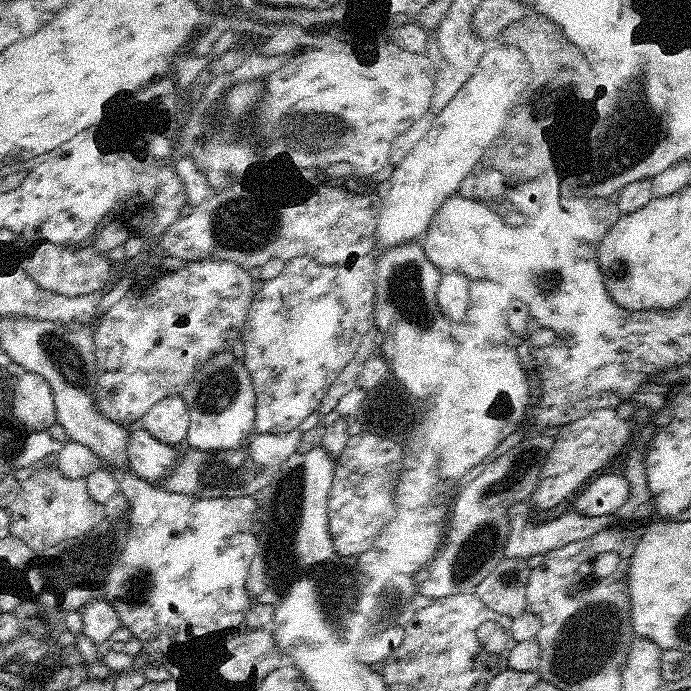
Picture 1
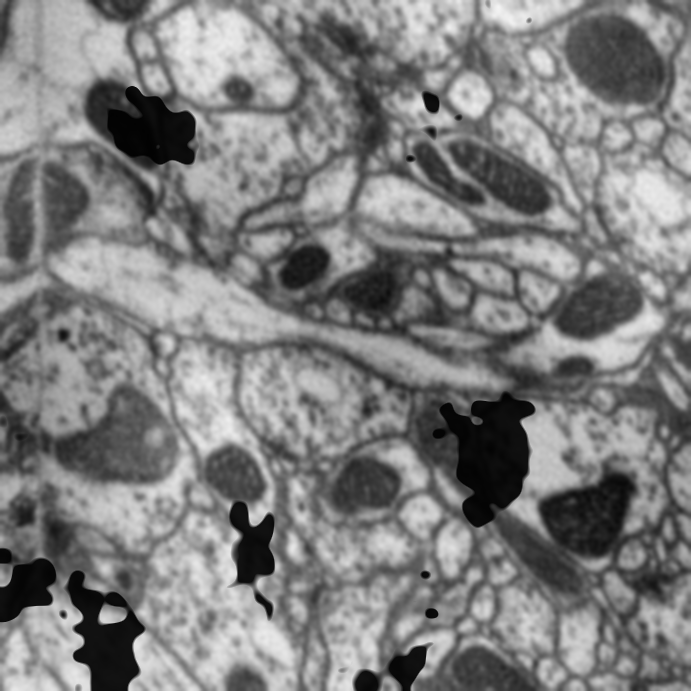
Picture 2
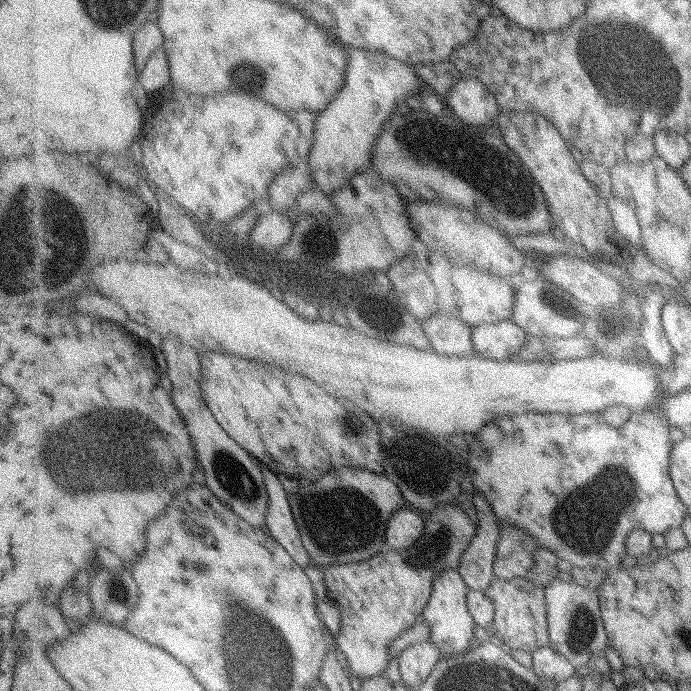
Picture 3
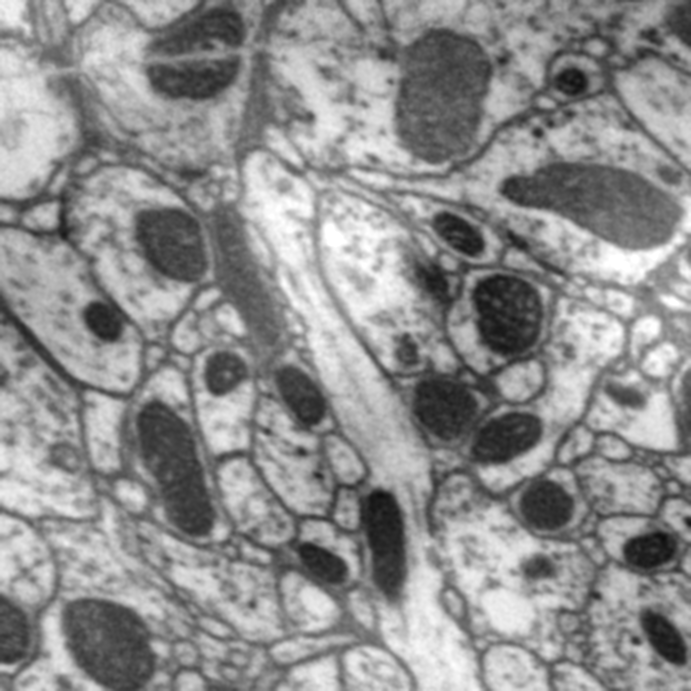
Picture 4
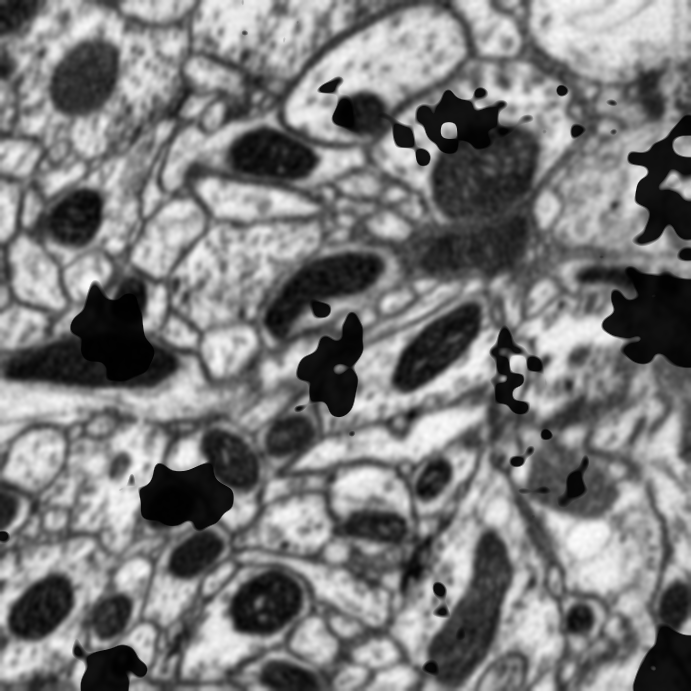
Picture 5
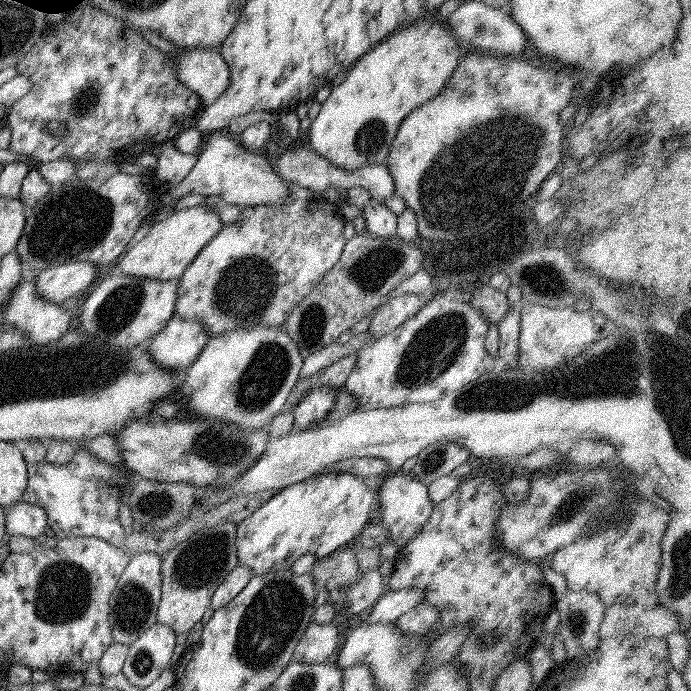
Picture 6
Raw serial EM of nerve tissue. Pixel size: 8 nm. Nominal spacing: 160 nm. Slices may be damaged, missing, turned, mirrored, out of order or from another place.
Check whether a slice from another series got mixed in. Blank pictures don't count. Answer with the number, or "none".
none

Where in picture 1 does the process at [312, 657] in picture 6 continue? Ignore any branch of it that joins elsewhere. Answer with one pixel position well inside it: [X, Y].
[33, 407]

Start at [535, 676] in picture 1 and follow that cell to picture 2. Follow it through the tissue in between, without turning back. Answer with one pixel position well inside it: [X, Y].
[679, 151]

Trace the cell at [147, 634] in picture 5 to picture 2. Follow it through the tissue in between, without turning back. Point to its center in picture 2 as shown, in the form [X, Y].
[552, 674]

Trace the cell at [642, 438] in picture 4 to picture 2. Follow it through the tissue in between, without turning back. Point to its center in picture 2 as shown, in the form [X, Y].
[454, 544]

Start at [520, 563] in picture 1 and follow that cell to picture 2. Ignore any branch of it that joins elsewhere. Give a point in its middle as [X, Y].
[586, 161]

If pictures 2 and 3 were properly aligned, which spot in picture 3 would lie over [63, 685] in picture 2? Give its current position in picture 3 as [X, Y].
[57, 687]

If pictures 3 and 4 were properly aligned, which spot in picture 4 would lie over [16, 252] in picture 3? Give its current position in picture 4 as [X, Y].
[195, 33]

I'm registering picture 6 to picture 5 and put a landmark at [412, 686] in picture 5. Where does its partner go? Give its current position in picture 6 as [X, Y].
[391, 649]

